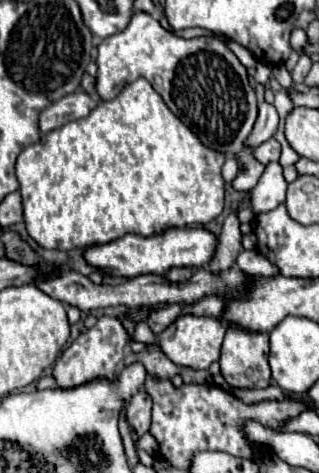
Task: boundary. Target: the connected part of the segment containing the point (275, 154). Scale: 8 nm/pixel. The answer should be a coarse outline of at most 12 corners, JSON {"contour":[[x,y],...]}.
{"contour":[[274,138],[254,150],[262,164],[280,158],[280,144]]}

